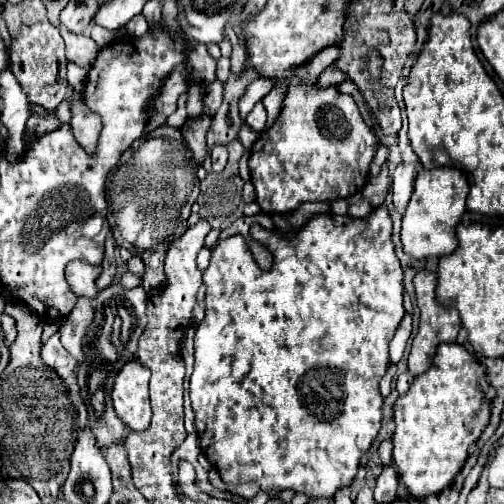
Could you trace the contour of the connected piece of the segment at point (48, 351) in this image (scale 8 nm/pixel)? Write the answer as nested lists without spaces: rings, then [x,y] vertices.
[[[54,334],[46,344],[42,344],[42,360],[48,364],[52,370],[56,370],[62,378],[68,378],[74,374],[76,360],[66,352],[66,348],[60,344],[60,336]]]

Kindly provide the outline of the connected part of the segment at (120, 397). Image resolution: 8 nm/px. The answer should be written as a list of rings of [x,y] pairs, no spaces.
[[[138,360],[126,364],[116,376],[112,390],[114,410],[130,430],[146,430],[150,426],[152,410],[148,398],[148,380],[150,370]]]

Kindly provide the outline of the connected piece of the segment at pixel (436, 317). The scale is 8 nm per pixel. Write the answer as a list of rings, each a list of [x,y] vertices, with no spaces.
[[[418,272],[414,278],[414,286],[416,286],[416,298],[418,298],[418,308],[420,308],[420,328],[416,338],[412,340],[412,348],[410,348],[410,356],[408,356],[408,370],[412,376],[420,376],[422,372],[426,372],[434,360],[436,354],[436,346],[442,342],[454,342],[460,330],[460,316],[456,308],[446,308],[440,306],[436,300],[436,274],[434,272]]]

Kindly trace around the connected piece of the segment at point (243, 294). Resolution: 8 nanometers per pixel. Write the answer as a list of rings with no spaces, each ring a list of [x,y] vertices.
[[[380,204],[366,218],[352,218],[348,214],[316,216],[302,230],[292,232],[288,236],[268,232],[262,226],[254,224],[250,228],[250,236],[270,250],[274,258],[270,270],[262,270],[256,264],[256,260],[252,260],[250,244],[244,240],[244,236],[230,236],[226,240],[218,240],[218,244],[212,248],[210,266],[202,274],[206,284],[206,316],[196,328],[196,336],[194,336],[196,362],[194,362],[194,372],[190,376],[190,398],[196,414],[196,432],[198,432],[200,448],[206,454],[206,458],[212,462],[212,466],[220,472],[226,484],[258,482],[264,492],[268,492],[268,488],[278,488],[278,490],[304,492],[312,498],[332,498],[340,488],[352,484],[360,460],[368,452],[382,422],[384,398],[378,390],[378,384],[390,366],[388,344],[398,324],[404,318],[404,306],[402,306],[404,272],[400,260],[394,254],[394,244],[390,240],[392,218],[386,204]]]

